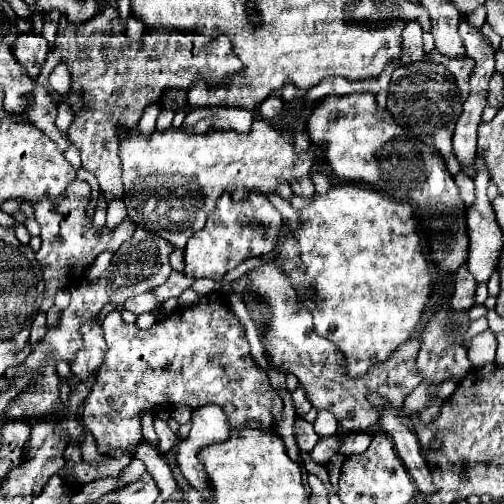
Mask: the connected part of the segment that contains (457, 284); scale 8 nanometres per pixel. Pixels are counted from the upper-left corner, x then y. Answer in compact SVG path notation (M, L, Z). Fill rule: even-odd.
M462 265L454 275L454 293L450 306L455 311L467 311L475 305L475 291L477 283L468 272L466 265Z

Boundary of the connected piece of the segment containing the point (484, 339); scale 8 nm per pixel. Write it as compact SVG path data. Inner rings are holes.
M486 330L472 338L468 347L468 359L474 367L482 367L490 361L495 361L497 350L496 334Z

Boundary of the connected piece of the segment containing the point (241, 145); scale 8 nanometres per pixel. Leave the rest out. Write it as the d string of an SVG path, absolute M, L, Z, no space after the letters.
M254 119L248 135L216 127L210 127L204 135L194 135L186 127L172 125L164 131L154 129L152 135L142 135L138 127L118 127L118 141L128 217L178 249L184 249L186 241L204 229L208 213L226 187L231 187L227 191L235 202L246 200L254 191L270 195L276 191L278 179L306 177L320 157L316 151L296 153L294 137L264 119Z

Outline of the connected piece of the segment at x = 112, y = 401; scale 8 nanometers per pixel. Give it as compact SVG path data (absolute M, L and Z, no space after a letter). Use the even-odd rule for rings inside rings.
M204 297L204 299L200 301L200 305L194 307L194 309L178 309L176 313L168 315L164 321L158 321L156 325L152 325L150 329L138 329L134 323L124 323L122 317L120 317L120 311L112 311L112 313L106 315L106 319L104 319L104 323L102 323L102 331L104 331L104 339L106 339L108 351L106 351L102 369L100 369L98 375L96 375L96 383L94 383L90 395L88 395L86 401L84 401L86 409L82 411L82 419L84 419L84 423L86 423L86 429L94 435L100 453L102 453L102 451L110 451L110 447L122 449L122 451L134 451L134 447L138 445L140 413L142 413L144 407L158 407L158 405L160 405L160 407L164 407L164 405L166 405L166 407L176 407L176 405L188 405L188 407L192 407L192 409L198 409L198 407L202 407L202 405L206 405L206 403L216 403L216 405L220 405L220 407L224 409L224 413L226 413L226 417L228 417L228 423L232 425L232 431L246 429L250 421L258 421L260 427L262 427L260 431L272 431L272 427L278 425L278 421L282 419L282 409L284 409L282 399L280 399L278 393L272 389L272 385L270 385L270 381L268 381L268 375L254 363L254 359L252 359L252 355L250 355L248 341L244 339L244 328L240 325L238 317L232 313L229 306L226 306L227 304L220 303L216 305L212 299L218 299L218 297Z

